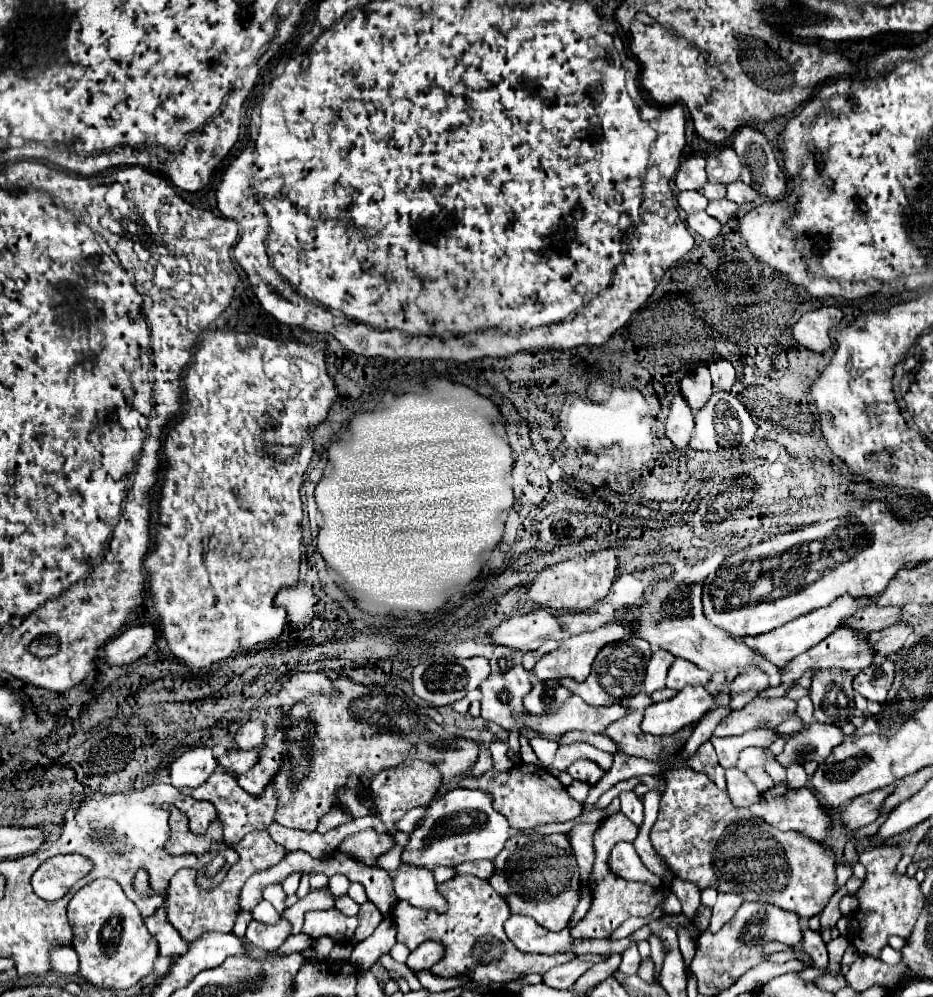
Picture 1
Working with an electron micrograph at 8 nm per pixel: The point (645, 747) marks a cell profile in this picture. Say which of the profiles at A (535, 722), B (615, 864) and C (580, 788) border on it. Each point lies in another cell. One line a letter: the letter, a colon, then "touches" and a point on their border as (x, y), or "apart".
A: touches (615, 720)
B: apart
C: apart

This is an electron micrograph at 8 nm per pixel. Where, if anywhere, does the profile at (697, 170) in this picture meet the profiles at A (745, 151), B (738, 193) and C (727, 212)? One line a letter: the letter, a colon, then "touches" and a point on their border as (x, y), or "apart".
A: apart
B: apart
C: apart

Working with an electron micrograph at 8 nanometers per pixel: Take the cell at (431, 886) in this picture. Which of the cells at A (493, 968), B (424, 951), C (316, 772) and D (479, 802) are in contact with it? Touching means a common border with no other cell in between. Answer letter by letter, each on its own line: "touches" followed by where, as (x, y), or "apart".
A: touches (432, 909)
B: apart
C: apart
D: touches (419, 866)

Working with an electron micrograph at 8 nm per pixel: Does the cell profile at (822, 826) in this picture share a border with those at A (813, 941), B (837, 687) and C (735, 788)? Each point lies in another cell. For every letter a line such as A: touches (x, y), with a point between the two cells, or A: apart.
A: apart
B: apart
C: touches (756, 801)

